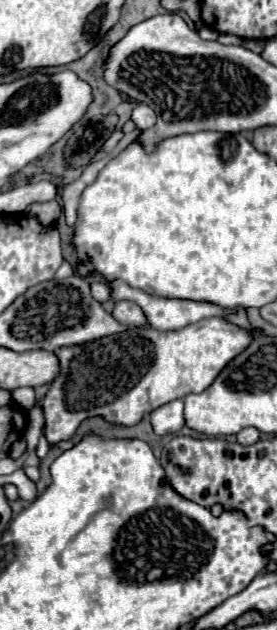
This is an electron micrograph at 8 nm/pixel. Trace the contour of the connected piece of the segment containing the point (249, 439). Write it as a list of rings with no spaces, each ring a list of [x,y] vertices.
[[[245,428],[245,430],[241,430],[241,432],[237,434],[237,442],[243,444],[243,446],[251,446],[251,444],[255,444],[259,438],[261,438],[261,434],[259,434],[257,428]]]

